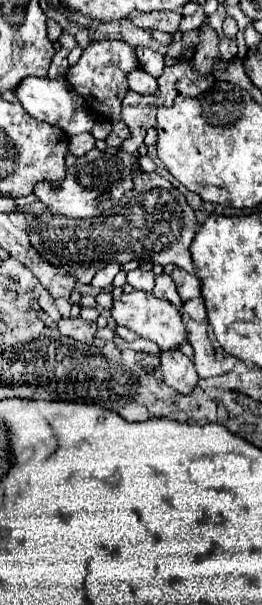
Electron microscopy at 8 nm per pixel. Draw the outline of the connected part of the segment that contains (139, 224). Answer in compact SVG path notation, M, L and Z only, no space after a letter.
M118 150L116 156L132 170L132 192L124 194L124 198L120 198L120 202L106 214L90 220L76 220L44 210L34 216L28 226L32 248L38 250L46 262L74 276L82 284L90 284L92 276L106 264L118 262L118 250L126 260L152 262L160 266L172 264L194 274L196 270L188 254L188 246L196 234L196 218L184 194L156 172L146 174L138 170L136 156L124 150Z

